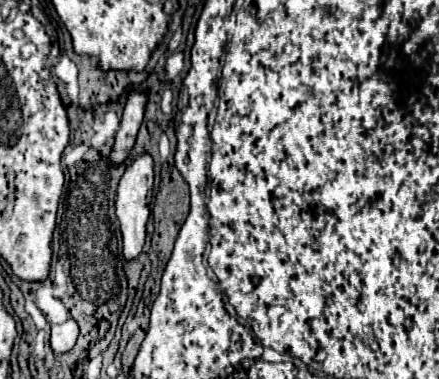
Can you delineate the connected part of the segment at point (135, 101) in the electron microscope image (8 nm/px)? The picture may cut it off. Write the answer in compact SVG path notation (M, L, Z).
M129 92L127 106L125 106L125 112L123 112L123 118L121 118L121 124L119 124L119 130L115 136L115 144L113 144L113 150L109 154L109 160L113 166L119 166L129 158L129 150L133 148L139 126L143 122L145 100L147 98L143 94Z

